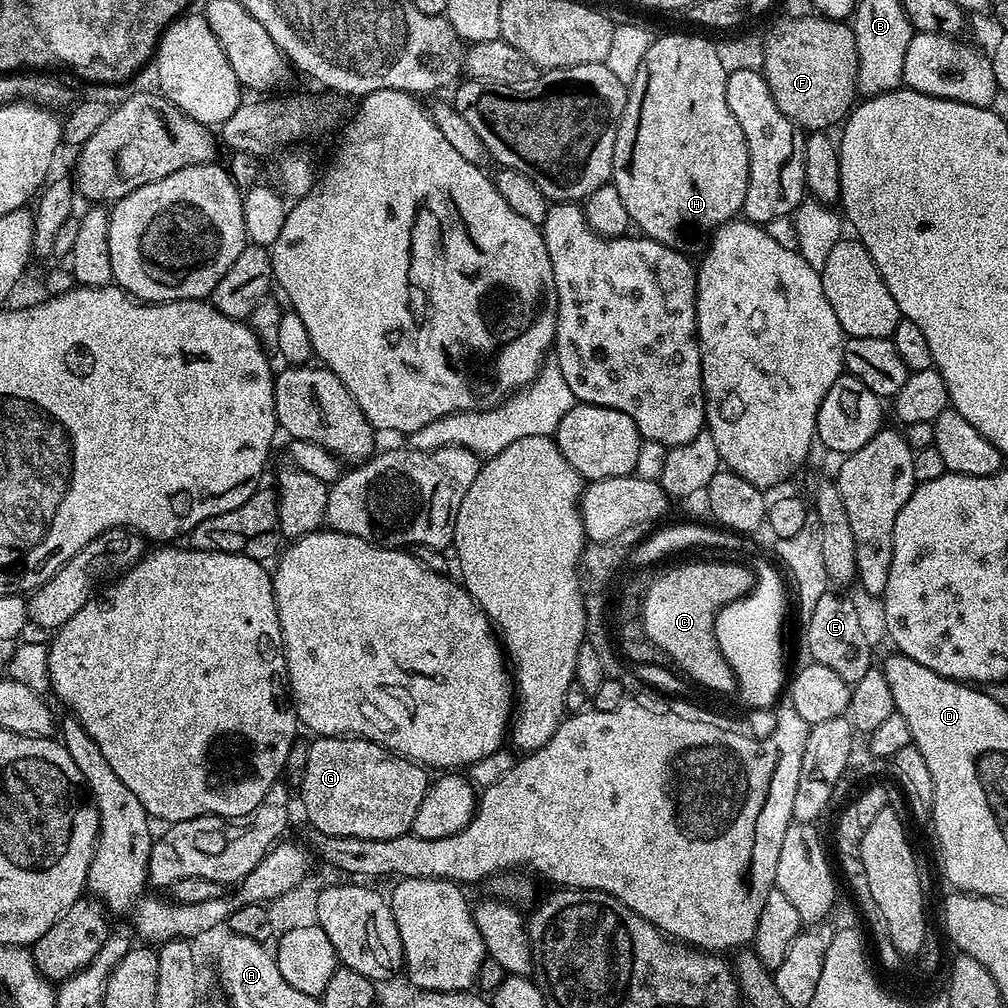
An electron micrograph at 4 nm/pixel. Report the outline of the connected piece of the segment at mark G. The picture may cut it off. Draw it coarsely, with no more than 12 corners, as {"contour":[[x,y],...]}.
{"contour":[[363,738],[313,739],[315,831],[398,838],[430,776]]}

